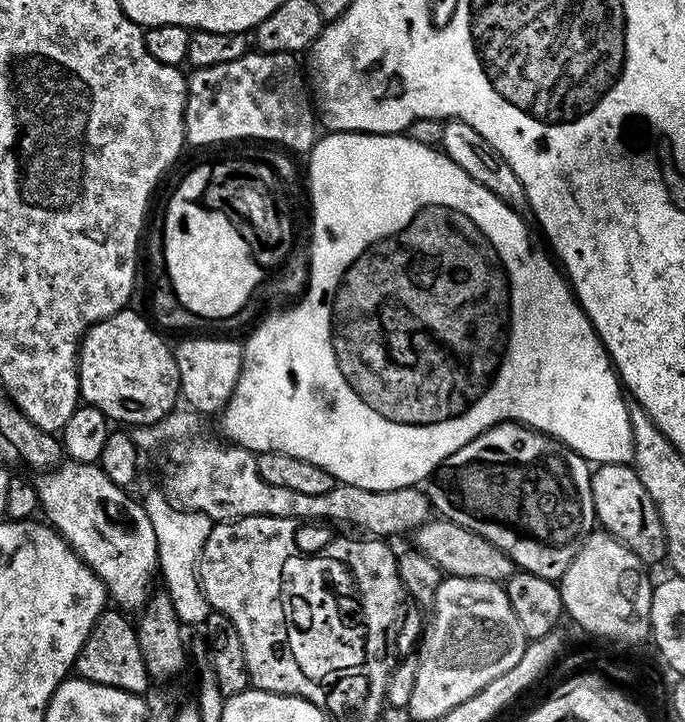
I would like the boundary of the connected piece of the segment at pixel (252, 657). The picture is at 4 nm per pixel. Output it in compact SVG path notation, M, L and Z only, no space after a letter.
M244 516L240 520L220 522L213 527L197 561L196 573L211 609L228 616L236 630L249 683L259 692L298 697L308 692L308 701L312 696L320 700L320 676L324 676L324 672L336 672L336 668L352 668L352 664L356 664L356 656L360 656L360 636L356 636L356 632L348 632L348 628L344 628L340 620L324 620L324 616L316 616L316 620L300 620L300 616L296 616L296 628L300 628L300 624L308 624L308 628L304 628L304 632L288 632L288 620L284 620L284 612L280 612L280 604L276 604L276 592L280 592L280 564L284 564L284 560L292 556L292 528L296 528L296 536L308 529L310 536L318 542L318 554L324 552L324 548L332 548L332 552L336 552L340 560L348 560L348 564L356 568L356 576L360 576L360 588L388 588L392 604L364 604L364 608L368 608L368 644L372 644L372 652L380 648L380 658L391 656L389 640L398 615L402 612L402 608L396 605L396 579L402 576L402 572L398 569L396 556L388 546L389 543L383 539L376 538L374 548L364 548L364 538L338 536L330 529L333 527L324 522L306 523L303 520L273 516Z

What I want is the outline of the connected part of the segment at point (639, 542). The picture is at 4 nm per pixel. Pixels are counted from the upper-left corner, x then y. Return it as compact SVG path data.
M601 464L592 476L592 504L596 507L596 516L600 519L599 527L616 540L621 540L634 555L645 562L665 559L668 541L664 539L664 527L660 521L660 511L650 498L646 486L642 486L642 478L635 467L627 464Z

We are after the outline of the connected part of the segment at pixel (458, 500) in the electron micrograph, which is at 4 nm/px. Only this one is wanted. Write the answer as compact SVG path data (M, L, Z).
M511 422L498 424L481 432L466 446L457 448L439 465L434 479L426 488L428 499L443 519L498 546L498 550L510 557L519 571L556 582L563 576L565 569L562 560L560 564L559 552L566 551L568 547L571 549L581 535L580 500L576 497L576 484L572 481L572 472L563 455L565 453L561 445L543 432Z

